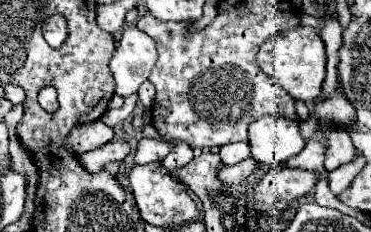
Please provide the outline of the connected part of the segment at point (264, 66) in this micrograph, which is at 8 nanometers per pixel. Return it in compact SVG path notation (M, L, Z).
M300 25L288 31L276 33L260 47L256 61L260 69L268 77L272 77L278 85L282 85L294 99L308 103L320 95L320 85L322 85L324 67L326 67L326 53L324 53L324 43L314 27Z

